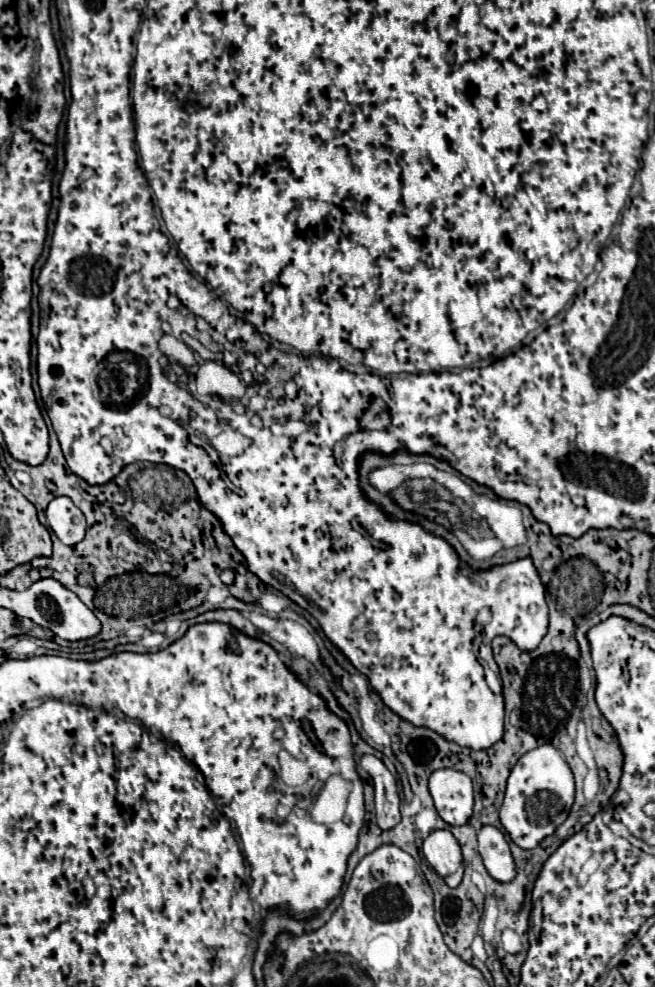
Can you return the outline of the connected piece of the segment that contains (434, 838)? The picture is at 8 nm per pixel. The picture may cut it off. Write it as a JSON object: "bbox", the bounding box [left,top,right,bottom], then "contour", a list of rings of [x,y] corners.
{"bbox":[422,831,462,887],"contour":[[[432,831],[424,839],[422,851],[426,861],[436,869],[448,887],[456,887],[462,881],[462,853],[456,837],[450,831]]]}

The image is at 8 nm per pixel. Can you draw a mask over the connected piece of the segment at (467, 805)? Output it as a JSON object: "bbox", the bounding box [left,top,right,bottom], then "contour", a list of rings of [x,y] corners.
{"bbox":[428,769,474,825],"contour":[[[442,769],[434,771],[428,779],[428,789],[434,799],[438,815],[448,825],[464,825],[474,807],[472,779],[460,771]]]}

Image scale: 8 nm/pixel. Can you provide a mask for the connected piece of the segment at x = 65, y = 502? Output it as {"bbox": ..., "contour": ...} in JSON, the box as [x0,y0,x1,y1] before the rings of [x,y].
{"bbox":[46,495,86,545],"contour":[[[66,495],[54,497],[48,503],[46,519],[48,519],[54,535],[64,545],[76,545],[84,539],[86,519],[84,519],[82,511],[72,503],[70,497],[66,497]]]}

